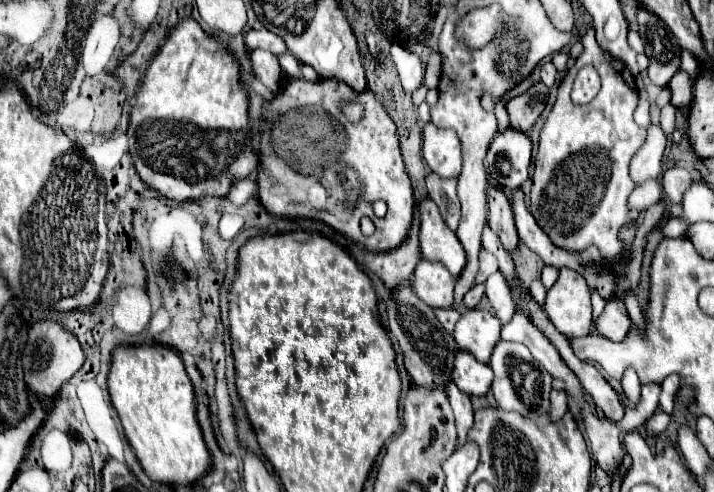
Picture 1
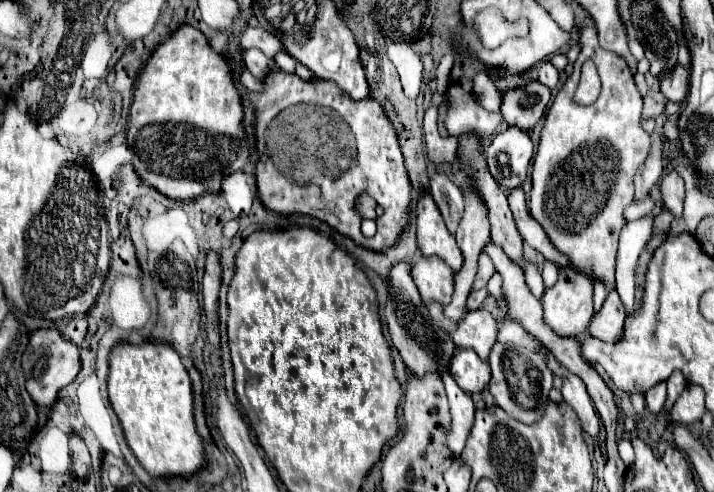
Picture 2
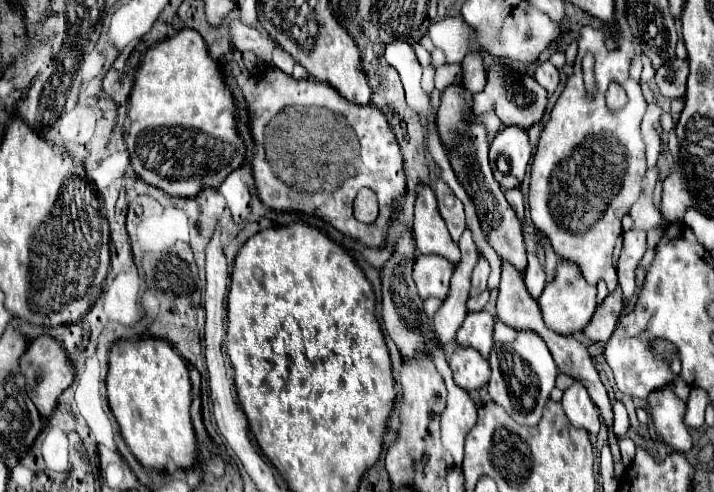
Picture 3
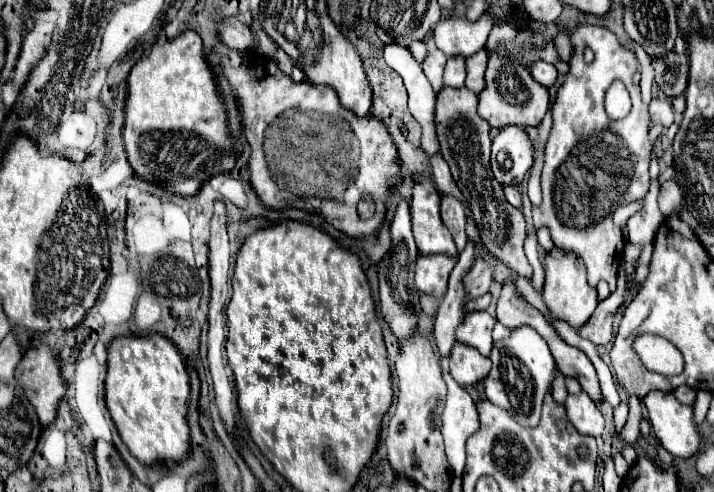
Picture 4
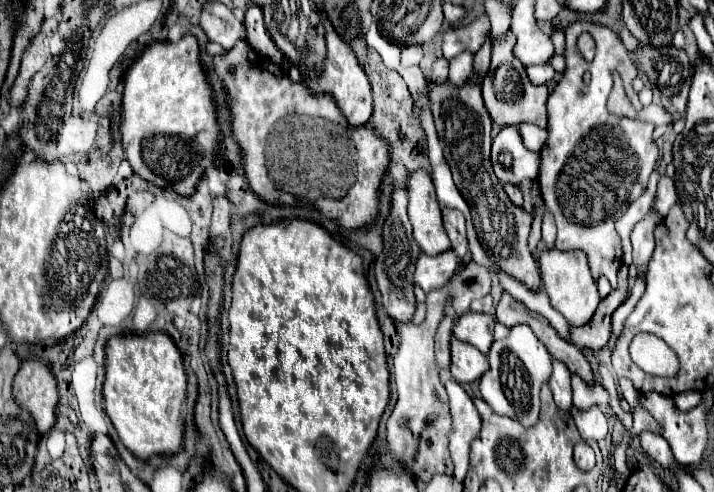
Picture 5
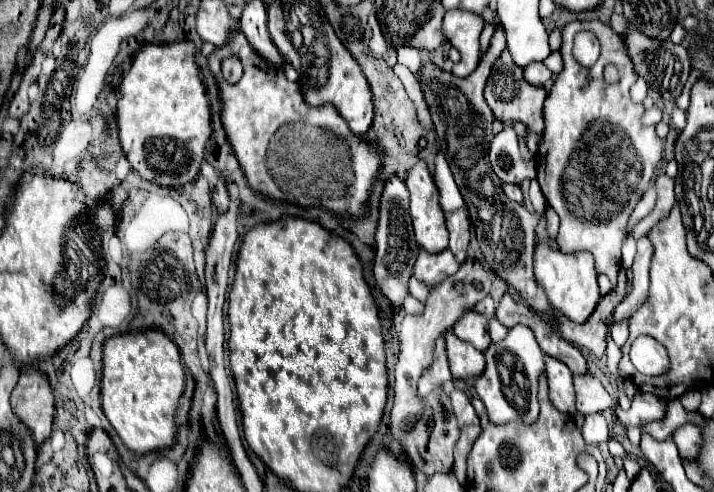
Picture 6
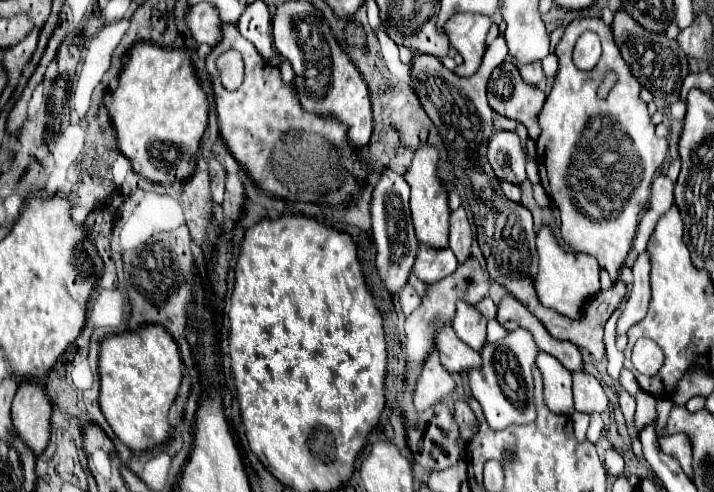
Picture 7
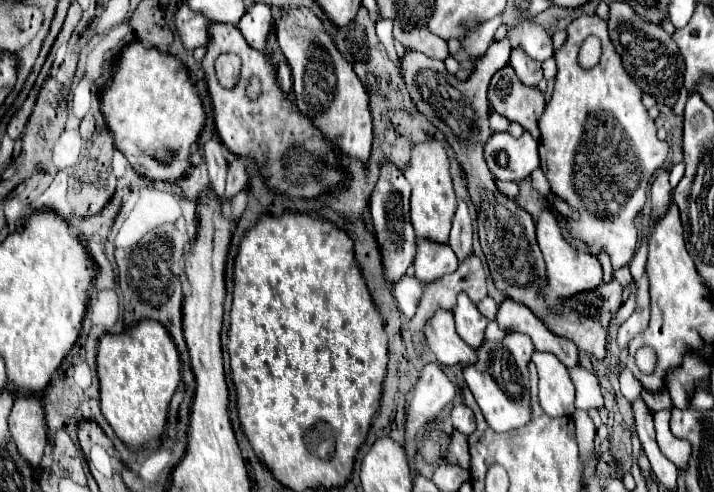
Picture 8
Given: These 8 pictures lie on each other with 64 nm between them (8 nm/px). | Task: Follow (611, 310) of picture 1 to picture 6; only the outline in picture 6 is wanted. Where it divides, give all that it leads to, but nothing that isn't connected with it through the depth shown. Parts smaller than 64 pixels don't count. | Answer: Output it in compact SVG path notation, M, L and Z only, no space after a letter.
M622 270L618 274L618 286L600 298L594 314L584 324L572 324L566 316L562 316L554 310L554 314L556 314L554 318L558 322L556 324L558 334L578 348L588 348L596 358L600 358L606 352L608 320L624 296L626 296L626 272Z

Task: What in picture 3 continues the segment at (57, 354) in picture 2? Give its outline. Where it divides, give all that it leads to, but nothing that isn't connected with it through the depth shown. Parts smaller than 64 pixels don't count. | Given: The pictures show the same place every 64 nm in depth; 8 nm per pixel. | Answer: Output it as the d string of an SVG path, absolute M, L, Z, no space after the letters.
M38 336L36 340L30 342L28 350L24 352L24 356L20 358L20 370L26 378L26 392L32 398L32 402L36 404L38 412L48 418L58 402L58 396L62 394L62 390L66 390L76 374L76 368L66 352L66 348L52 336Z

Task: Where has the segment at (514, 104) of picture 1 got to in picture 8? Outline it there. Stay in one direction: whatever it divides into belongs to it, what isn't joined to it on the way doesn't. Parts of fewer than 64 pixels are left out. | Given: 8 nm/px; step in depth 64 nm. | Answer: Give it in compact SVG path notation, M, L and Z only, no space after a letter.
M510 64L492 76L488 100L498 114L522 124L536 140L540 138L538 118L544 112L544 96L538 88L524 86Z

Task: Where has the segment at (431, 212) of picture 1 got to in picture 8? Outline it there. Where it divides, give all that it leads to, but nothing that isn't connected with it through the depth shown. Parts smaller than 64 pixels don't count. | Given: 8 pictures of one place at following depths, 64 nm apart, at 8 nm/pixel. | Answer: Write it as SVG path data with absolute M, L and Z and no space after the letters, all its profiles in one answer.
M440 142L416 144L412 148L412 158L404 170L404 176L412 186L410 218L412 218L416 236L446 244L452 216L456 212L456 196L454 196L454 188L452 188L450 170L448 170L448 156L446 156L446 150L442 148L442 144Z

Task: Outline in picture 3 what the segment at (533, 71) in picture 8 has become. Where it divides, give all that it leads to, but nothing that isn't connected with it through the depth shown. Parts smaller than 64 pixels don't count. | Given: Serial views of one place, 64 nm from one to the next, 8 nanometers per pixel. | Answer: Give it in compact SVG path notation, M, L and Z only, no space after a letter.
M542 62L538 68L536 68L536 74L534 74L536 82L542 84L542 88L546 88L548 92L554 92L558 82L560 82L560 76L558 76L558 70L550 64L550 62Z

